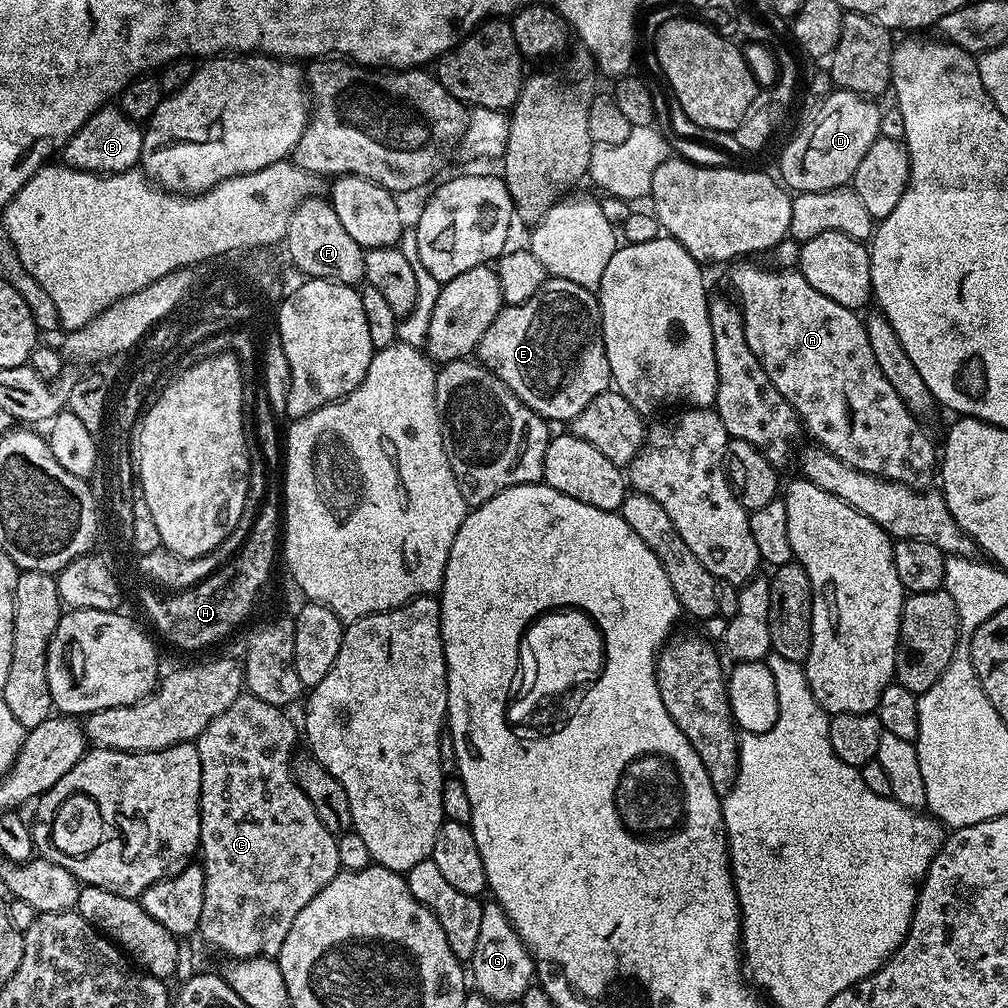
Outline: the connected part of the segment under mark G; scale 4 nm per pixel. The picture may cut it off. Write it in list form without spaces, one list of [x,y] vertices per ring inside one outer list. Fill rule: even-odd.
[[[495,902],[484,904],[482,927],[478,933],[478,946],[470,961],[470,980],[476,983],[475,991],[487,1000],[498,1002],[502,1006],[518,1002],[534,984],[534,961],[529,948],[508,921],[508,915],[502,906]]]

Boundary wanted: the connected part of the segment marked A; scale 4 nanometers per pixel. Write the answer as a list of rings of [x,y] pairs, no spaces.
[[[752,262],[737,263],[735,265],[737,268],[732,272],[732,288],[736,291],[737,297],[735,296],[735,299],[738,301],[738,307],[744,319],[746,342],[750,346],[750,350],[754,350],[754,358],[758,358],[762,370],[766,370],[770,382],[774,382],[778,394],[782,394],[782,398],[786,398],[786,402],[790,402],[790,406],[800,417],[807,435],[809,432],[816,439],[813,441],[819,447],[829,452],[834,458],[846,462],[851,468],[868,472],[870,475],[880,476],[883,480],[892,480],[895,484],[904,484],[907,488],[915,490],[927,489],[931,485],[928,483],[931,480],[933,483],[934,477],[938,472],[937,445],[936,448],[932,445],[932,440],[928,437],[927,430],[920,425],[923,423],[909,410],[906,402],[902,398],[898,398],[894,386],[890,386],[890,382],[886,382],[886,374],[882,374],[882,370],[878,366],[878,358],[874,358],[874,353],[870,351],[870,338],[866,338],[863,319],[853,309],[846,306],[838,306],[838,302],[834,302],[834,298],[826,298],[826,294],[821,294],[818,290],[814,290],[814,286],[810,286],[810,282],[806,282],[806,278],[799,270],[777,270],[772,266],[759,268],[756,264],[748,263]]]

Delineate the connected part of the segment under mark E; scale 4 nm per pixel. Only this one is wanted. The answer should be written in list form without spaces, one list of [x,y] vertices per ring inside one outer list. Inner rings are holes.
[[[545,279],[544,285],[526,302],[501,308],[498,318],[490,324],[490,330],[486,330],[480,339],[478,360],[502,382],[506,382],[509,390],[545,421],[575,420],[590,406],[590,402],[594,402],[596,396],[609,391],[612,384],[597,293],[578,286],[578,282]]]

